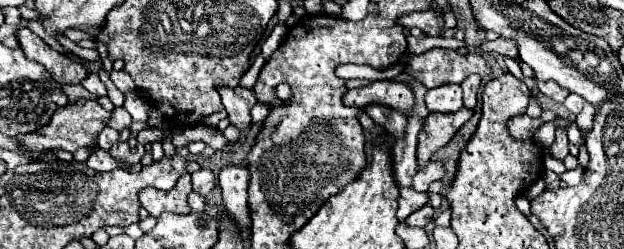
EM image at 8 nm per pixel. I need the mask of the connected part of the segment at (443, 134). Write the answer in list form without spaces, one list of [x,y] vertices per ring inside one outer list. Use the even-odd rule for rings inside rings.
[[[459,109],[457,113],[451,115],[429,115],[425,119],[425,127],[419,133],[419,145],[417,145],[417,161],[419,167],[425,167],[431,159],[431,155],[445,147],[453,135],[471,119],[473,111],[469,109]]]

